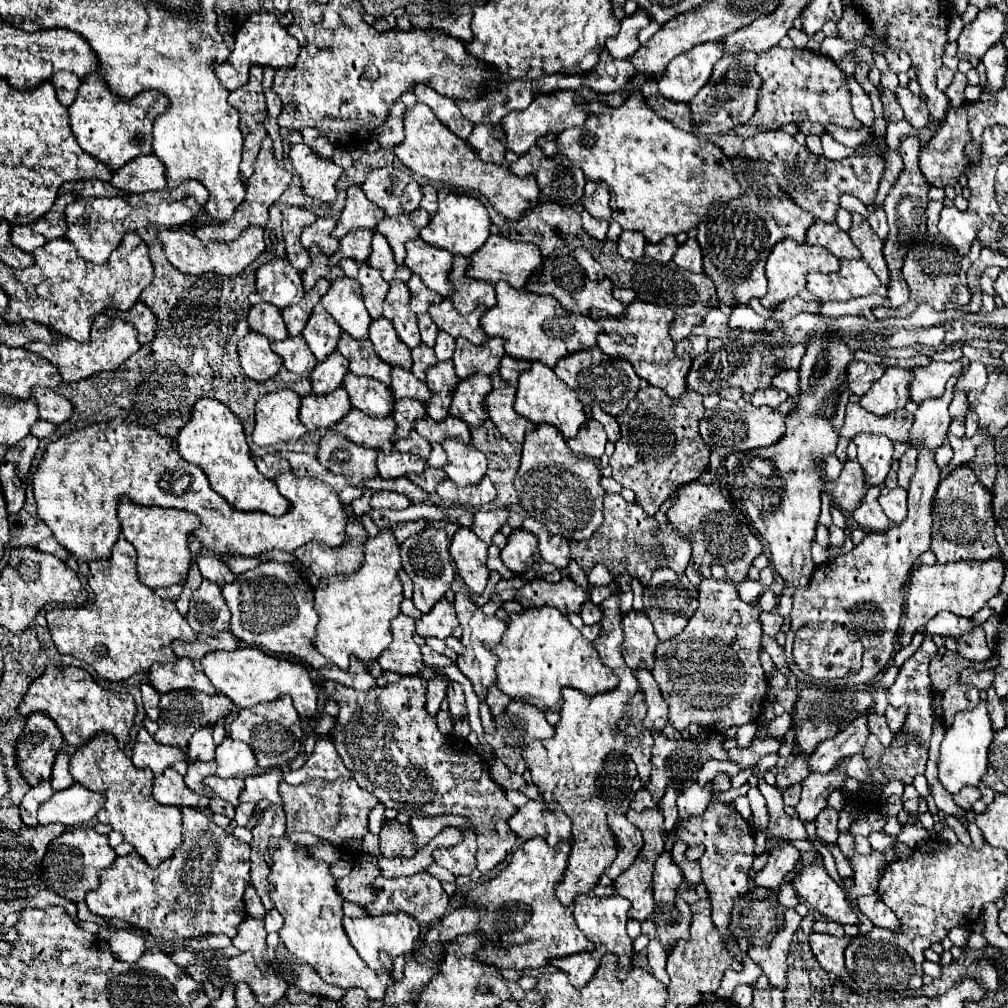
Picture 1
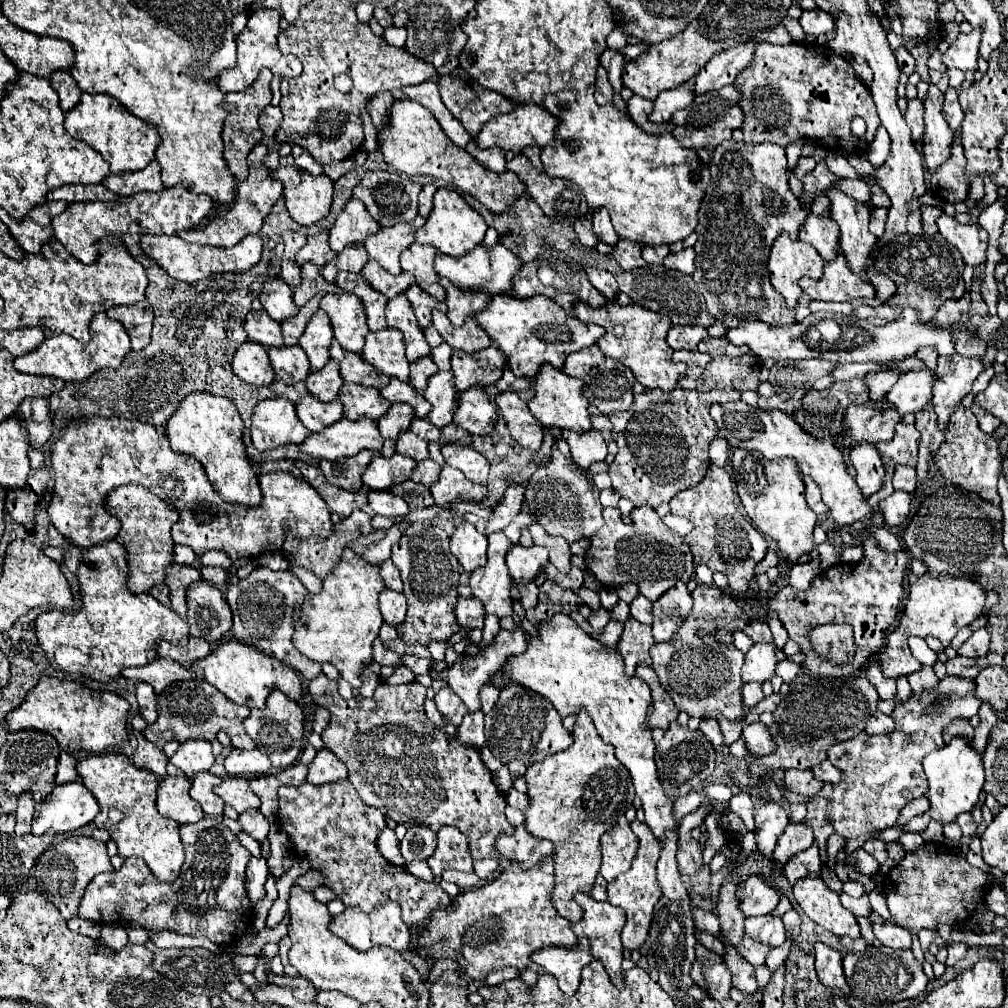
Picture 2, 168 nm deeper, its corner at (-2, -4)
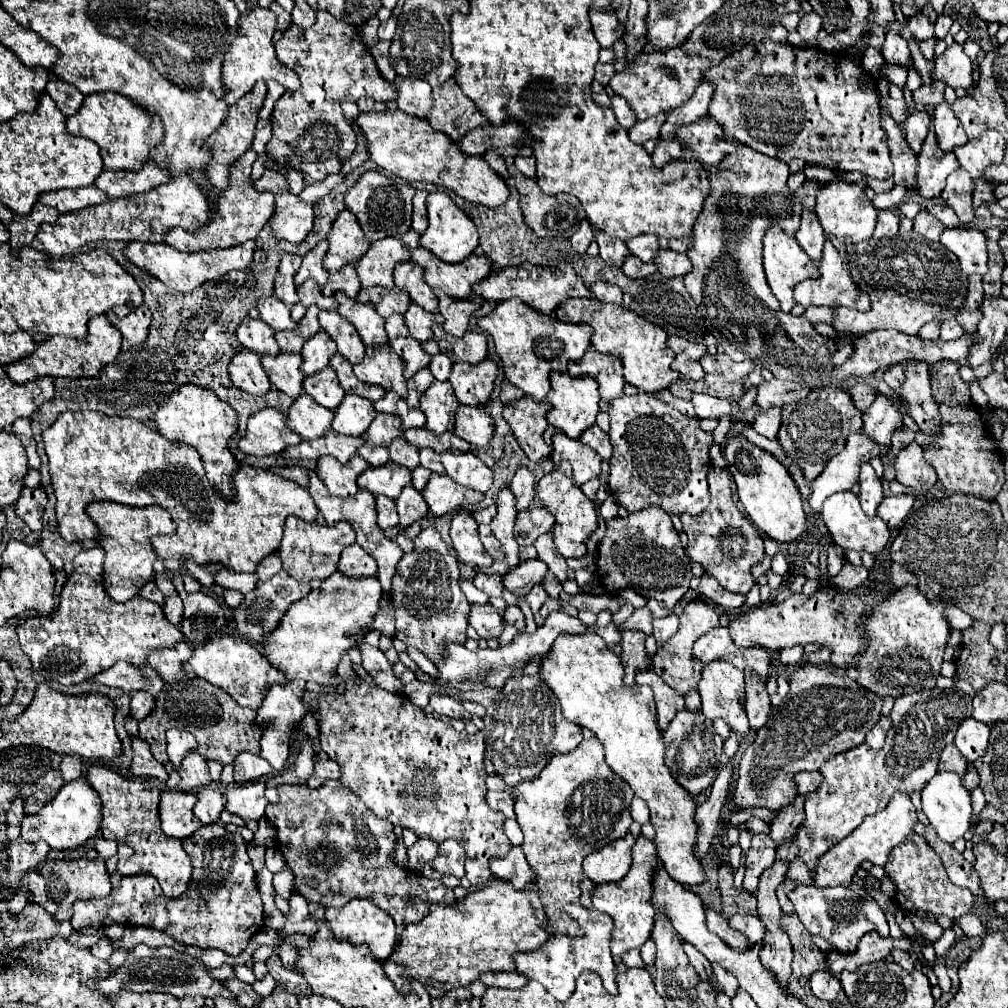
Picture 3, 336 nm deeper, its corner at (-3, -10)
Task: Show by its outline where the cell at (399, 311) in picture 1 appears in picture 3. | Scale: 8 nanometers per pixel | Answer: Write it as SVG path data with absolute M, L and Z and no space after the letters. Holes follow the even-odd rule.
M393 314L391 318L387 318L385 330L387 330L387 336L389 336L389 346L405 362L405 372L403 372L405 378L411 378L421 368L429 366L431 356L421 348L419 342L415 342L415 338L411 338L407 334L407 326L403 322L403 316Z

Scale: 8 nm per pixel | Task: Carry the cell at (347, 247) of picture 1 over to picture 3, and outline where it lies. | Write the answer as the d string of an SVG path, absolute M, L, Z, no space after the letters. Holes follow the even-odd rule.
M351 264L351 266L345 266L339 272L331 272L329 274L329 282L321 288L321 292L325 296L331 296L335 292L343 292L349 298L355 298L357 292L359 292L359 288L361 286L359 286L359 278L355 274L355 264Z

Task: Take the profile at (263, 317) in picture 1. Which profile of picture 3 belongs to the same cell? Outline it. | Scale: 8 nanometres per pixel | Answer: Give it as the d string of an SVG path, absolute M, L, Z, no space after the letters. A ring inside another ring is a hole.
M245 318L235 330L237 340L251 352L257 354L279 354L279 346L275 342L275 332L263 322L263 320L253 320Z

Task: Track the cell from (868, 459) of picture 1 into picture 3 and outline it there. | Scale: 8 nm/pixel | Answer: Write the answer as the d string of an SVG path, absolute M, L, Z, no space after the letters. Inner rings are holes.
M863 464L861 466L861 476L859 476L859 502L863 512L869 518L877 516L877 506L883 500L883 488L881 482L875 474L875 470L871 468L871 464Z

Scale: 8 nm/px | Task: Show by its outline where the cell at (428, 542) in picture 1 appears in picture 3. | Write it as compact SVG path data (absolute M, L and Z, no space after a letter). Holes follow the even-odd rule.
M435 528L421 530L415 538L415 550L411 554L403 554L399 560L391 588L391 602L395 606L397 620L395 636L407 646L415 646L425 656L435 658L445 642L465 644L471 604L459 588L457 556L449 552L449 546Z

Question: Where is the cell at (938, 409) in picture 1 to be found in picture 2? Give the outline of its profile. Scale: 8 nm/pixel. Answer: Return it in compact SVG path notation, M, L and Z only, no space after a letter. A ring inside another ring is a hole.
M940 356L936 374L940 378L938 384L934 384L934 396L932 396L932 408L938 416L938 428L946 432L950 414L956 410L960 400L970 392L972 382L978 378L978 374L984 370L982 358L978 356Z

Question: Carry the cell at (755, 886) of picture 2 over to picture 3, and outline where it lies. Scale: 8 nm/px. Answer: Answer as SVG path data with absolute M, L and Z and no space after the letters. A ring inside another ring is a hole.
M749 912L735 914L735 916L731 916L729 926L731 926L733 930L745 934L745 938L747 938L747 942L749 942L749 948L753 948L753 946L765 936L763 924L759 922L759 916L757 916L757 914L749 914Z

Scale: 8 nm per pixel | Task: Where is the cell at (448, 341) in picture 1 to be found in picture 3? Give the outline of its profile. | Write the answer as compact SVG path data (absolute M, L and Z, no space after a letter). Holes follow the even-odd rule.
M437 354L431 358L431 364L429 364L429 370L433 372L435 380L441 380L445 382L451 374L451 366L453 366L453 360L447 358L447 354Z

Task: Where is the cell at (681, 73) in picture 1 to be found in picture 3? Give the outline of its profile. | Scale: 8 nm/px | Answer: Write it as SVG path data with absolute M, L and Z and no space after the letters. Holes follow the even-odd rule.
M659 114L657 118L649 118L649 120L643 120L643 122L635 122L635 126L631 126L627 132L629 132L629 138L635 142L635 144L643 144L647 140L657 140L659 136L659 128L663 126L663 118L667 114Z

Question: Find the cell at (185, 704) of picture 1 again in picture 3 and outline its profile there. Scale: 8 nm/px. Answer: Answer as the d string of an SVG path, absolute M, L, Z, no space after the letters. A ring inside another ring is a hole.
M189 678L175 684L165 684L159 696L155 698L153 712L139 722L139 738L145 740L151 746L151 754L161 762L169 762L167 756L167 740L165 732L169 728L181 728L191 732L197 738L199 754L203 754L205 760L217 760L223 766L233 764L235 756L239 752L259 752L259 738L261 730L253 728L257 710L239 706L227 692L219 690L217 686L209 684L207 680Z

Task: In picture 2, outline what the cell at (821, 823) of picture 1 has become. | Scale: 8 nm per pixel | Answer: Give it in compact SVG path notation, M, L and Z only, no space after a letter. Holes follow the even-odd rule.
M814 842L812 848L800 852L798 856L794 856L794 860L790 860L786 866L784 866L784 874L786 878L794 884L796 878L804 878L806 874L818 874L820 876L820 870L822 870L822 860L820 860L820 852L818 852L818 844Z

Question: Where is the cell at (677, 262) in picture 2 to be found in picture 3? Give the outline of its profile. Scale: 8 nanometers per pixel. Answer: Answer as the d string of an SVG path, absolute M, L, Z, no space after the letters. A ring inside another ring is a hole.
M659 248L655 254L655 264L663 276L685 276L693 268L685 254L673 252L671 248Z

